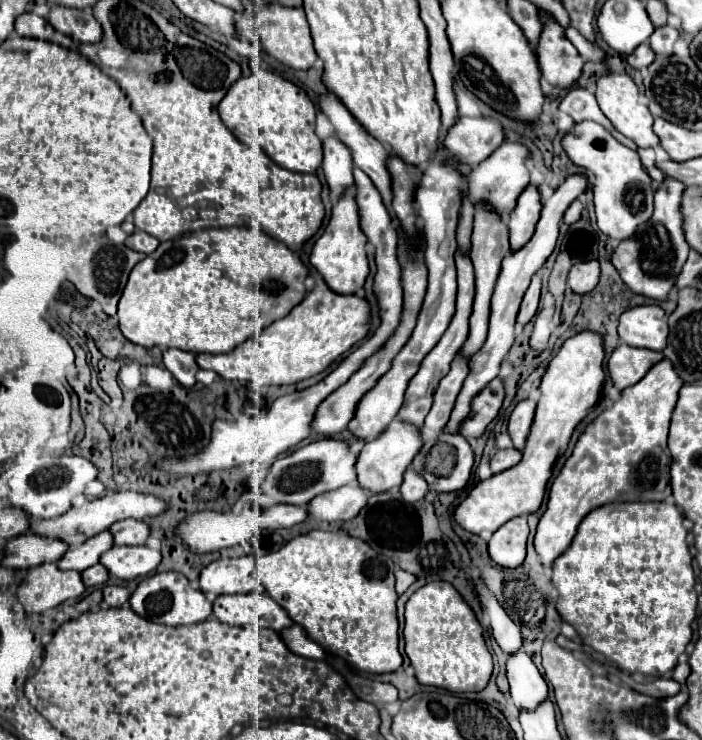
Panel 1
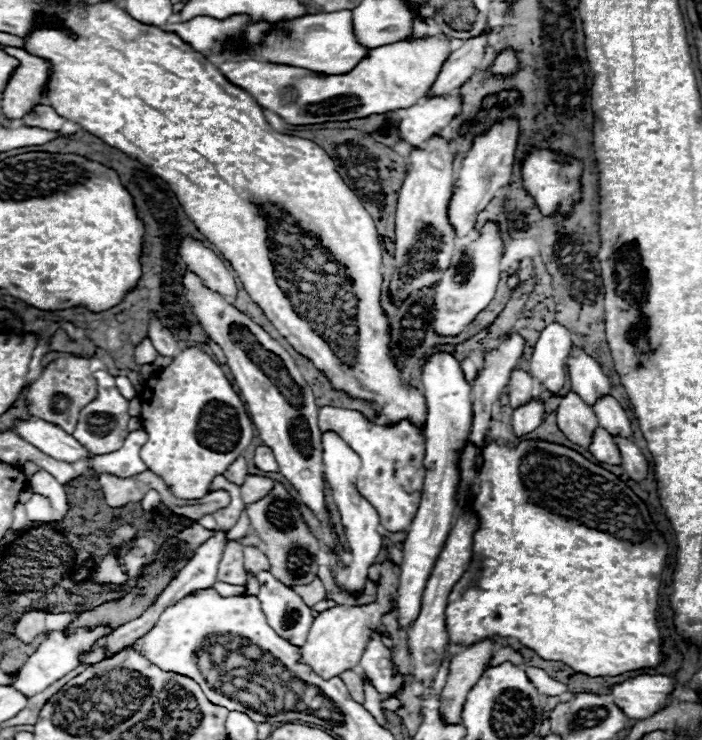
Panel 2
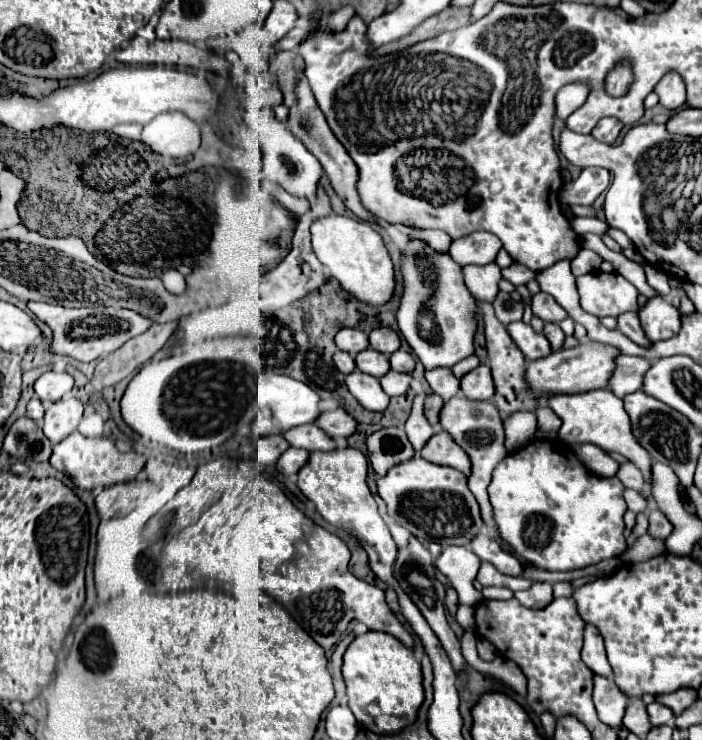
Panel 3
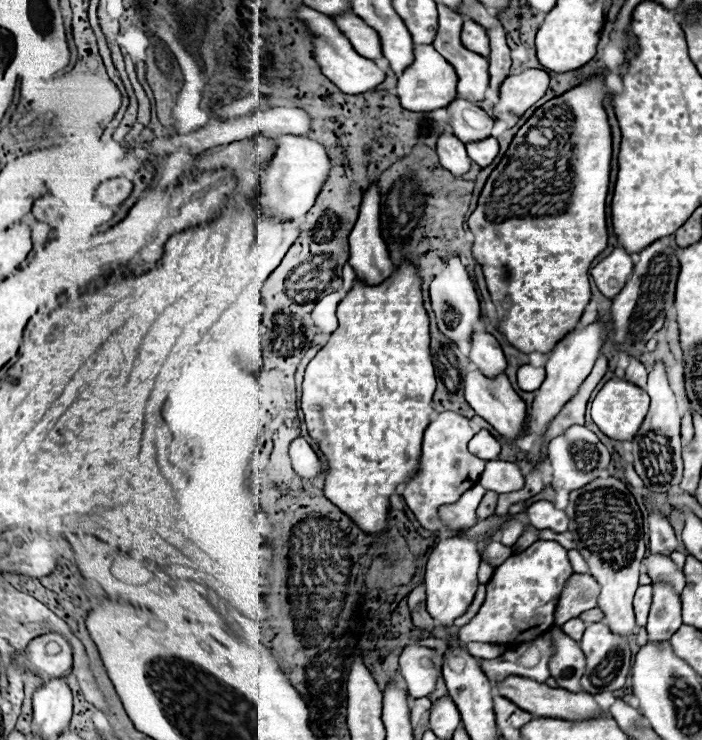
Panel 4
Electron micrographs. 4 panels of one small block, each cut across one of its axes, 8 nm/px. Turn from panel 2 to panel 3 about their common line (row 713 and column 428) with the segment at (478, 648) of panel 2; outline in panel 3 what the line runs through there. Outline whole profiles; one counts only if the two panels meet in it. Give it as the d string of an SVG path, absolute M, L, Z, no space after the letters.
M446 432L434 434L422 448L420 456L432 464L452 466L452 468L464 472L466 476L470 474L470 460L468 460L466 452L462 452L462 448L458 448L458 444L454 444L454 440Z

